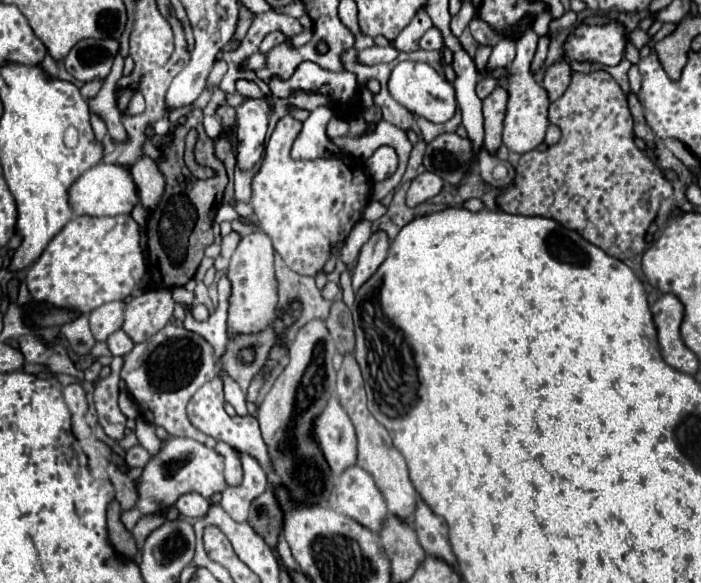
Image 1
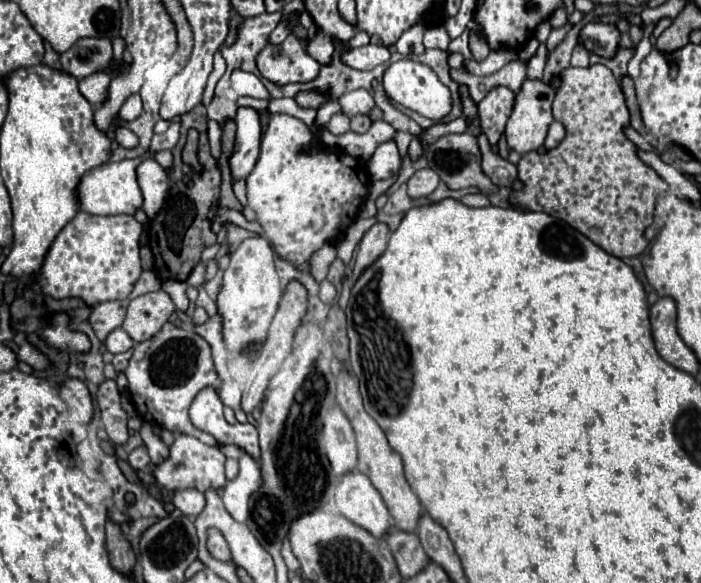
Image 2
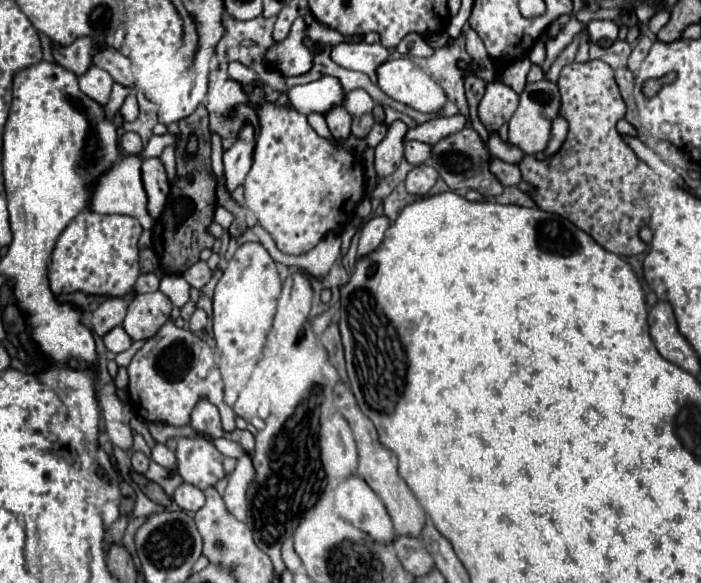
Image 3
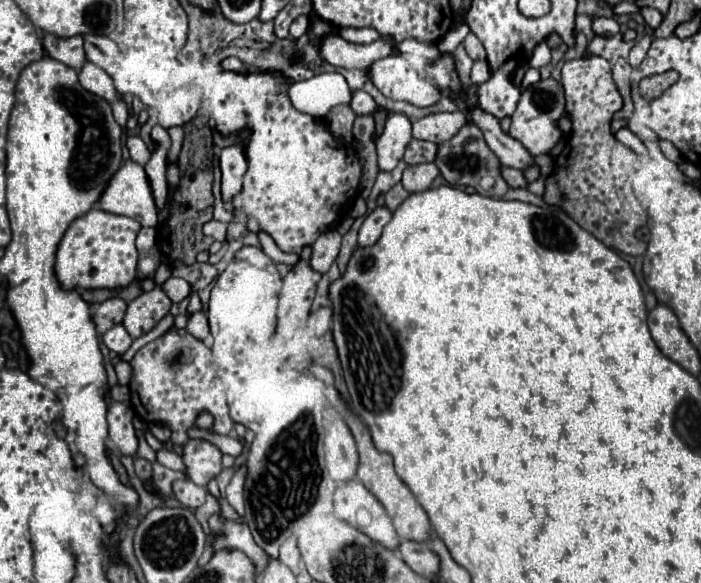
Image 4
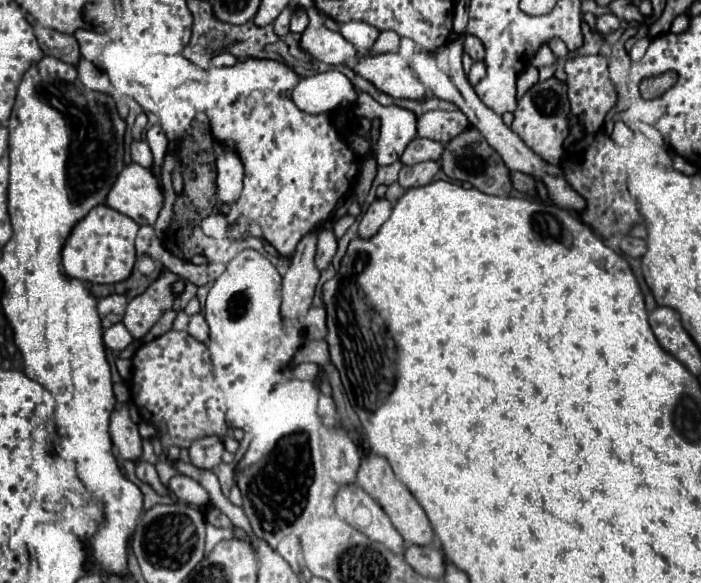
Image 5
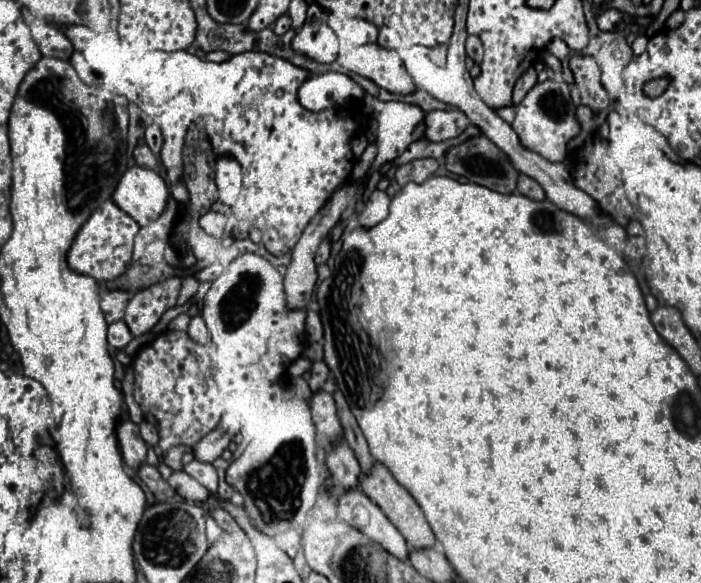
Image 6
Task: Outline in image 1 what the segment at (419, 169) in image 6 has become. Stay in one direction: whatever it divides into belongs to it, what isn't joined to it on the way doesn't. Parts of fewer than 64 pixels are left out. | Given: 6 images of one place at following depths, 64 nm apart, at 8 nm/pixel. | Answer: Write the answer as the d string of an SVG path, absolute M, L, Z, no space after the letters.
M422 172L422 174L418 174L412 180L410 188L408 188L408 198L406 198L408 206L416 206L416 204L420 204L420 202L436 196L442 190L442 186L444 186L444 182L434 172Z

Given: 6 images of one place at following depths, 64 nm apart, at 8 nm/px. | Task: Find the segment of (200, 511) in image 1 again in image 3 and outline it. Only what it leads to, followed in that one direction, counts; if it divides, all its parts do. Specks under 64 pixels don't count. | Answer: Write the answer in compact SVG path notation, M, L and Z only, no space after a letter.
M180 484L174 492L174 502L186 512L196 512L204 506L204 492L192 484Z

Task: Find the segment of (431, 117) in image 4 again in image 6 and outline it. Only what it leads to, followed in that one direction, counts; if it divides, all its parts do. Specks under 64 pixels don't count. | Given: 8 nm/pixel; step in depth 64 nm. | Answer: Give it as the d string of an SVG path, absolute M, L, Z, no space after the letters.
M432 110L426 116L426 138L432 142L444 142L456 138L470 124L468 116L460 110Z

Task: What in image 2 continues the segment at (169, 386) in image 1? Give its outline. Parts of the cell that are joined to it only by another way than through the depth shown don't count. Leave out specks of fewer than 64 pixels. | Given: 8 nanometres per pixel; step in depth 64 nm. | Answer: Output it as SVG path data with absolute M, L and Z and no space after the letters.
M166 322L154 338L134 346L134 354L124 374L130 382L128 388L134 410L144 422L152 426L162 426L170 432L196 436L208 444L216 444L214 438L196 430L188 418L188 408L202 388L220 390L222 386L222 381L214 370L210 344L202 336L198 336L190 326L182 328L174 326L172 322Z

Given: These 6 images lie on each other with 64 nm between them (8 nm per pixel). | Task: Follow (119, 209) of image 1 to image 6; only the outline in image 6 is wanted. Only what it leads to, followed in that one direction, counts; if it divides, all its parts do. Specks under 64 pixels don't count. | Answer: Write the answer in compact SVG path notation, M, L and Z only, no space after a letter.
M132 166L120 180L112 200L128 212L140 226L156 220L170 198L170 186L164 178L150 168Z

